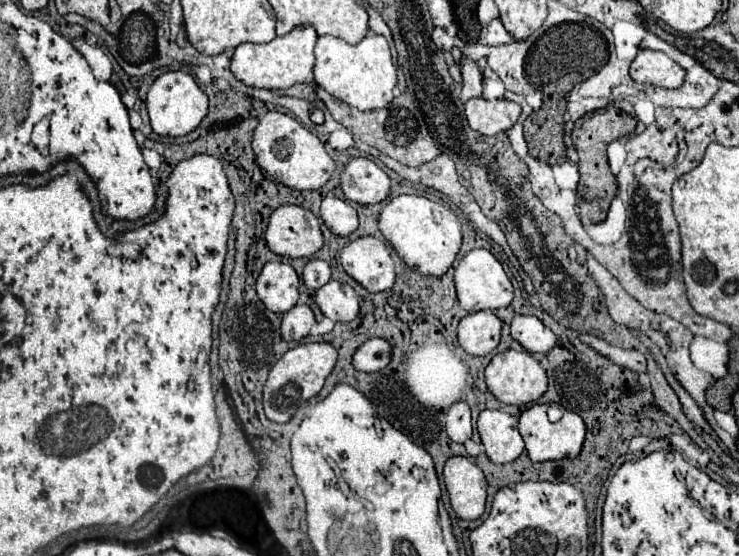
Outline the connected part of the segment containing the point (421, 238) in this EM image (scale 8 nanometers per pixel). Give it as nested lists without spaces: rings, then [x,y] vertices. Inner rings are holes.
[[[395,196],[395,198],[391,198],[379,214],[379,230],[391,242],[395,252],[405,260],[405,264],[409,268],[415,268],[423,276],[429,276],[429,274],[443,276],[449,270],[449,266],[453,264],[453,260],[461,248],[461,238],[463,238],[461,224],[459,224],[457,216],[447,206],[433,202],[425,196]]]

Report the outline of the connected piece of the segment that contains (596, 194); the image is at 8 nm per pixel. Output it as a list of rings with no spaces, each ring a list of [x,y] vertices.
[[[607,106],[603,110],[595,110],[589,112],[585,116],[581,116],[575,122],[573,128],[573,144],[577,148],[579,154],[579,172],[581,172],[581,182],[579,182],[579,190],[577,190],[577,200],[579,200],[579,208],[581,208],[581,220],[583,224],[595,224],[595,222],[603,222],[607,218],[609,212],[609,204],[617,194],[617,178],[609,168],[609,160],[607,160],[607,146],[613,140],[619,140],[627,134],[631,134],[637,126],[637,120],[615,108],[615,106]]]

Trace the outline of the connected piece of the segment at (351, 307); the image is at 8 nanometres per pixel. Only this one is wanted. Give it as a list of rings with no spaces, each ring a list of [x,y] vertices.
[[[327,282],[317,290],[315,302],[333,322],[351,322],[359,314],[359,296],[347,282]]]

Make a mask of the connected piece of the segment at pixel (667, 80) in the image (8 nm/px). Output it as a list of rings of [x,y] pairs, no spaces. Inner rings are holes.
[[[639,50],[629,70],[635,82],[647,82],[659,88],[679,88],[685,80],[685,70],[659,50]]]

